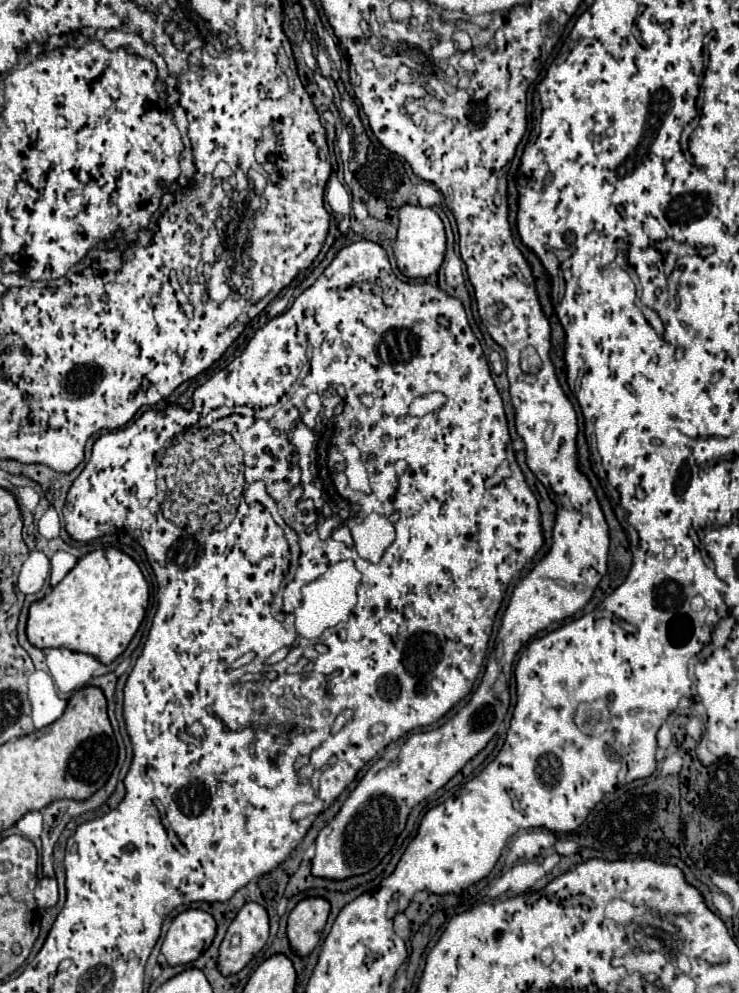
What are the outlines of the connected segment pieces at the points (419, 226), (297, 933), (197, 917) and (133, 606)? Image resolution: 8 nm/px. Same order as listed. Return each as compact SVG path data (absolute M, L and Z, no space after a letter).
M406 204L400 208L400 224L398 224L398 236L394 242L394 258L398 254L398 270L406 278L426 278L442 266L446 250L446 234L444 224L440 216L432 208L412 206Z
M306 898L296 904L296 908L288 916L286 928L286 936L294 954L308 956L316 948L328 914L330 904L324 898Z
M198 908L178 914L162 942L162 956L168 966L194 962L214 940L216 920Z
M118 548L94 550L80 558L76 566L62 578L62 582L52 588L48 596L30 604L26 622L28 642L36 648L68 648L72 652L84 652L94 656L102 664L110 664L126 650L132 636L136 634L148 606L148 596L148 584L138 564L130 556L126 556Z

